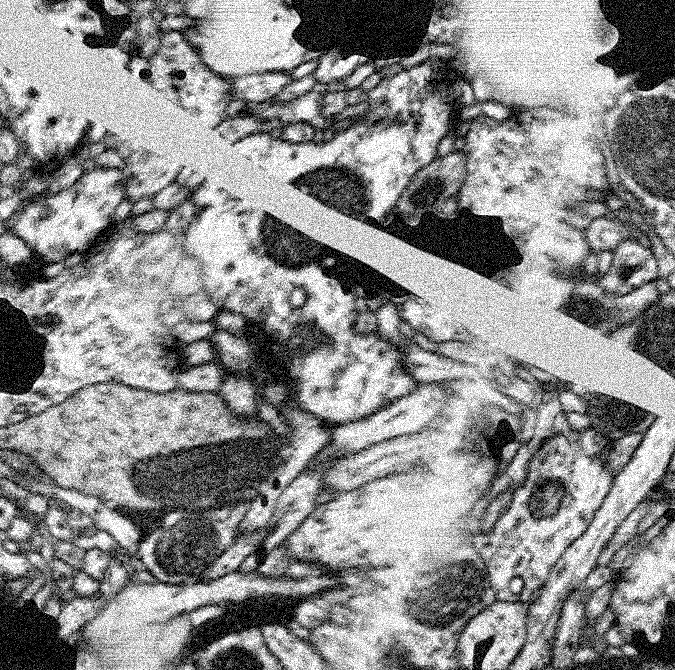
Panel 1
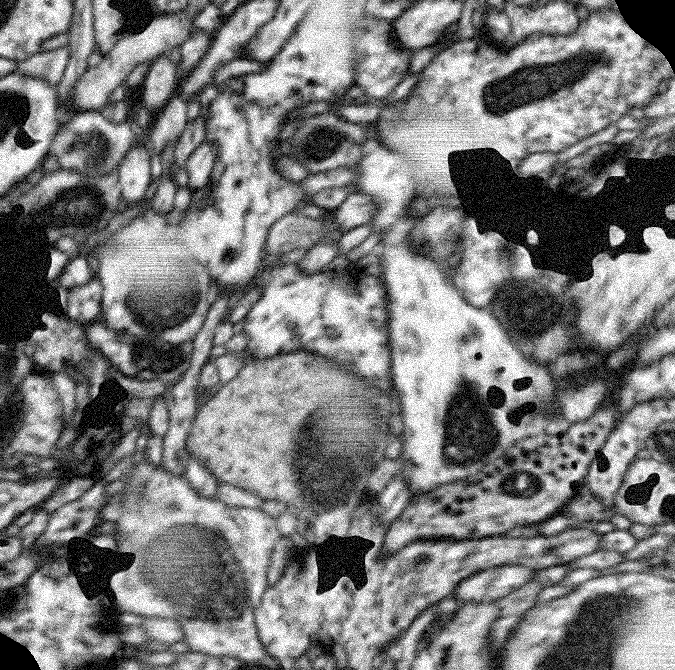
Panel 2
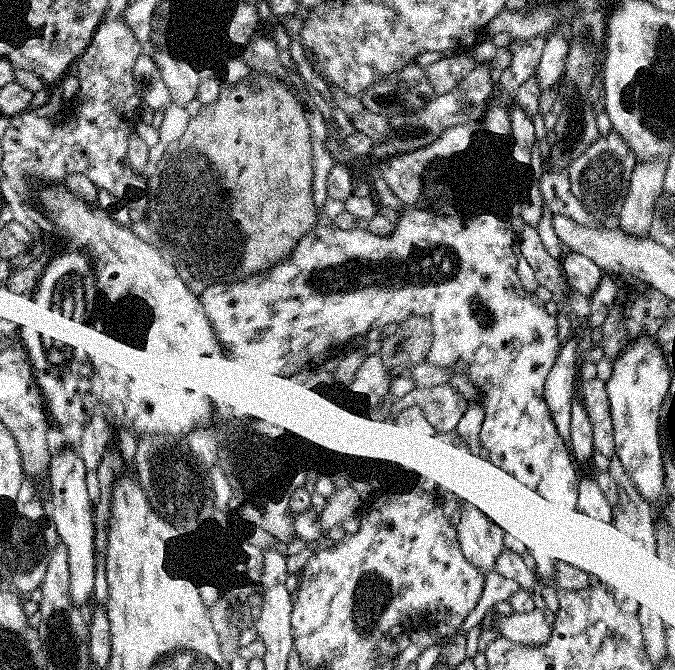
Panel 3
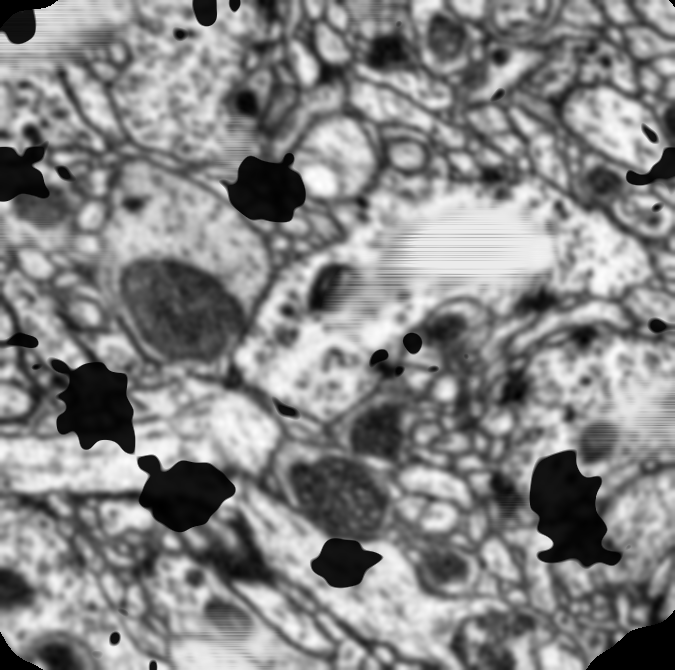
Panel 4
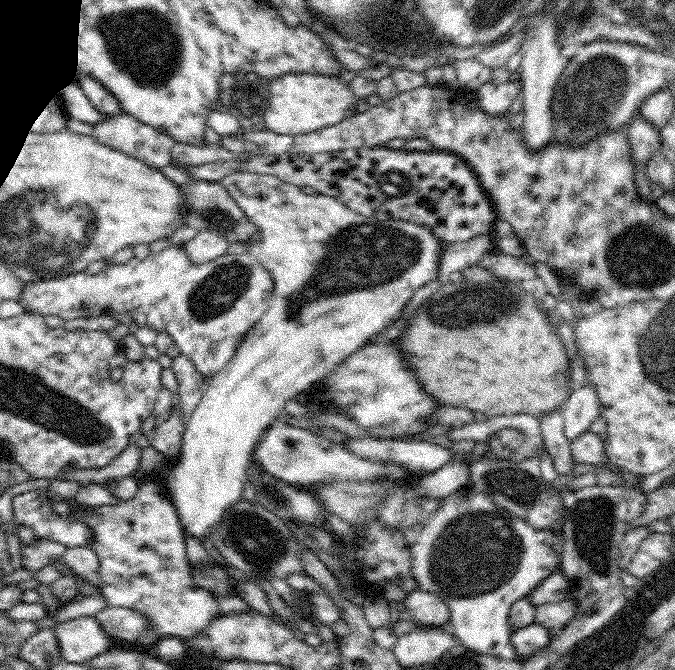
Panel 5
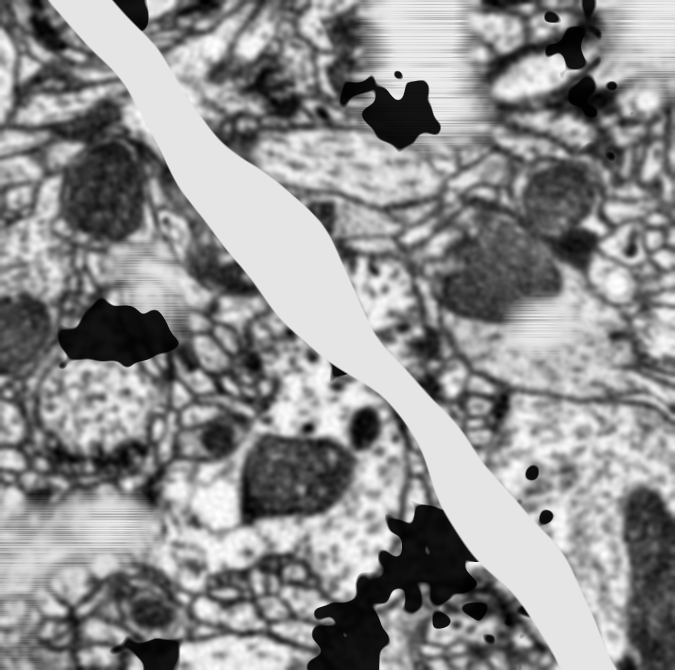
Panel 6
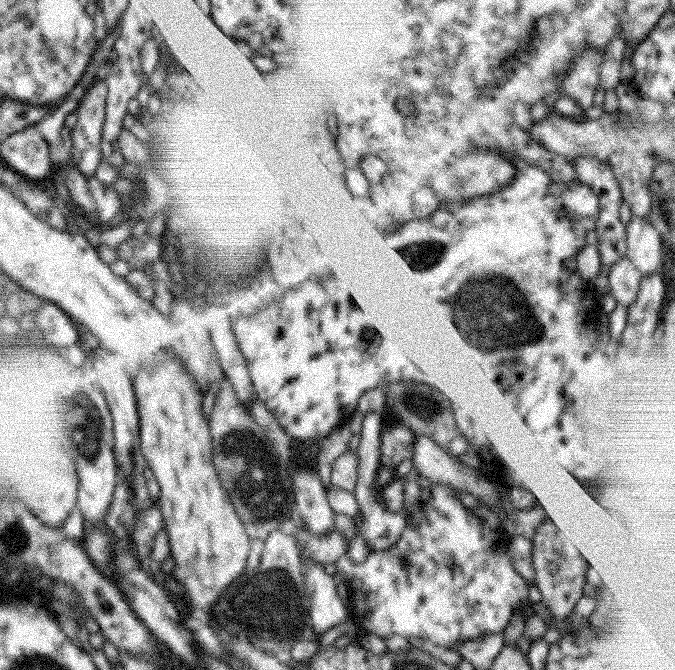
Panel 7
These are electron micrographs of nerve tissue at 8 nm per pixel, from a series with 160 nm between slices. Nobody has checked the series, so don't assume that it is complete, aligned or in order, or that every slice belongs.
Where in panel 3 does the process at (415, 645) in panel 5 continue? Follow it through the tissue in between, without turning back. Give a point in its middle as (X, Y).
(616, 253)

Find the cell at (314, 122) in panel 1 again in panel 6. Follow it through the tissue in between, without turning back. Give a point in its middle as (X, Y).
(303, 602)

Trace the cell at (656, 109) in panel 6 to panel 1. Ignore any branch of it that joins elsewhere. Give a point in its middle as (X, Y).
(172, 638)

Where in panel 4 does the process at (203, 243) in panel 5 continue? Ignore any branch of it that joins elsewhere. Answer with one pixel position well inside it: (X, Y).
(442, 515)

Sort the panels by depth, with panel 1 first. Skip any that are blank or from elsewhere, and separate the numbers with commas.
1, 6, 7, 4, 3, 2, 5

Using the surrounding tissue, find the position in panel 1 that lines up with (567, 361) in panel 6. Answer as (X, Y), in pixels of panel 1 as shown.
(126, 424)

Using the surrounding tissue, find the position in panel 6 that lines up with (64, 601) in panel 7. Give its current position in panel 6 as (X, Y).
(224, 7)

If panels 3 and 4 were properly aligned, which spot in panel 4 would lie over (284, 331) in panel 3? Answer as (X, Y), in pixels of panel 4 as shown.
(333, 355)

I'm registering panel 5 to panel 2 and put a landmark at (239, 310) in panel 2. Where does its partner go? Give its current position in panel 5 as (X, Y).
(437, 473)

